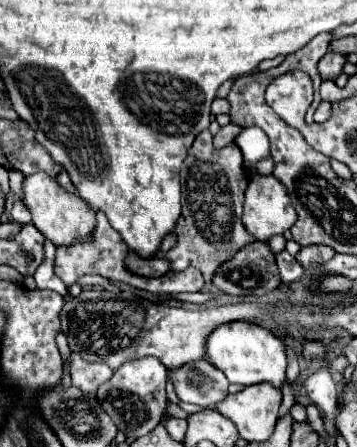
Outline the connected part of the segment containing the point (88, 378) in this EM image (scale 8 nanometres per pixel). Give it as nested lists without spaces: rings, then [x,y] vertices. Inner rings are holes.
[[[76,352],[70,354],[68,366],[70,366],[72,384],[78,386],[80,390],[84,390],[86,394],[94,394],[98,390],[98,386],[104,384],[106,380],[110,380],[110,376],[114,374],[114,370],[110,366],[106,366],[104,362],[86,362]]]

